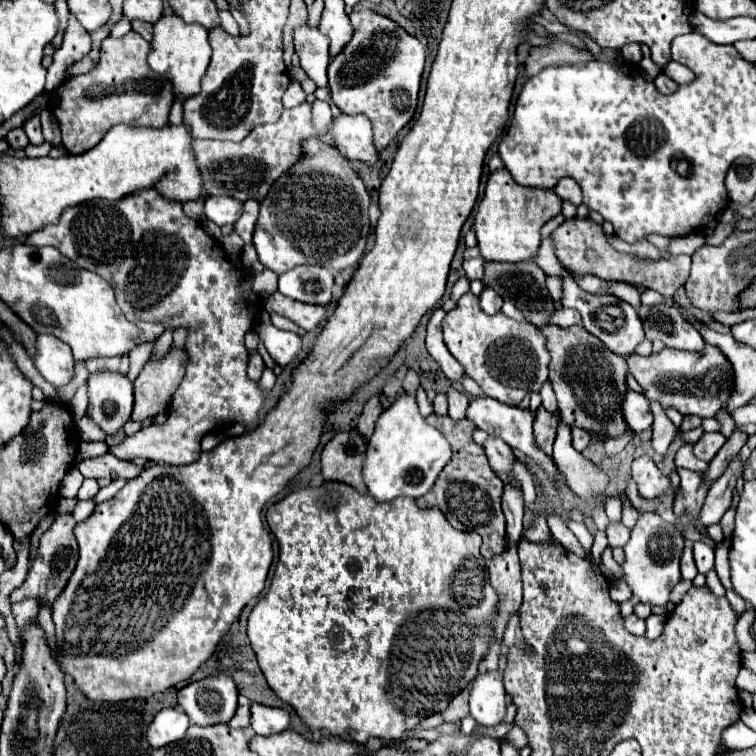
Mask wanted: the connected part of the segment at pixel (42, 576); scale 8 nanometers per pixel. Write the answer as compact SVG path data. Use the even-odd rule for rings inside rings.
M57 516L55 518L53 526L39 540L37 556L31 562L31 570L29 570L27 580L9 594L11 604L23 602L25 598L35 598L39 604L53 608L53 602L65 590L65 584L69 582L69 578L75 570L75 564L77 564L77 542L73 536L73 526L75 526L75 522L71 516Z

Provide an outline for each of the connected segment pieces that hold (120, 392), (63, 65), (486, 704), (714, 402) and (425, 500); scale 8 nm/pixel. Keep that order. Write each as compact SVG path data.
M91 374L87 416L105 432L115 434L131 418L133 384L121 374Z
M69 14L63 44L61 44L59 50L55 50L53 64L47 68L45 92L53 92L65 80L67 68L71 64L75 64L77 60L85 58L89 52L91 52L91 36L89 36L89 32L79 24L77 18L73 18L73 14Z
M487 672L483 676L477 676L471 684L471 696L469 696L471 716L477 720L477 724L495 726L505 716L505 680L503 672Z
M705 344L705 348L701 352L685 352L685 350L675 350L675 348L663 348L661 352L651 352L649 356L629 354L627 362L629 362L629 372L639 382L639 386L645 390L645 396L649 400L659 400L659 404L663 408L675 408L683 416L695 414L701 418L715 418L715 414L723 408L723 404L733 394L733 384L735 384L733 366L727 360L727 356L713 344Z
M437 414L427 416L427 422L431 426L437 426L437 430L445 434L445 438L453 448L453 458L449 466L441 470L433 490L429 490L429 494L417 500L417 504L423 508L437 506L457 530L475 530L483 538L481 556L485 560L501 554L505 550L505 514L501 510L503 482L489 468L485 450L473 442L475 424L469 422L467 418L461 422L455 422L449 416L437 416Z

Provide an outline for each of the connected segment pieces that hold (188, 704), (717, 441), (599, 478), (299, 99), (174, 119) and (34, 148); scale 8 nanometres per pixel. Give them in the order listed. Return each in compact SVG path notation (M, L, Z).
M215 674L179 690L179 704L195 726L229 722L237 710L237 686L231 676Z
M707 432L695 444L695 456L705 462L711 462L723 444L725 444L725 436L721 432Z
M559 422L551 456L557 470L565 476L567 486L579 496L581 502L591 506L591 518L597 528L605 530L609 520L603 508L603 490L609 484L609 476L571 446L571 428L563 422Z
M293 80L293 82L289 84L289 88L287 88L287 92L283 94L283 106L285 106L285 108L295 108L295 106L303 104L305 98L307 98L307 94L303 92L301 84Z
M177 96L175 98L175 106L171 108L171 114L169 114L169 124L181 124L183 122L183 104L185 104L185 96Z
M44 142L44 144L41 145L32 145L29 144L25 149L25 154L27 157L43 157L47 156L49 151L53 148L53 145L49 142Z

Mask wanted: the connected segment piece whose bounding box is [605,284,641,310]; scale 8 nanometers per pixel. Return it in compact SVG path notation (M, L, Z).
M615 284L615 286L611 286L611 288L609 288L609 290L605 290L605 292L615 294L617 298L621 298L621 300L629 302L629 304L631 304L635 310L641 306L639 292L637 292L637 288L633 288L631 284Z

